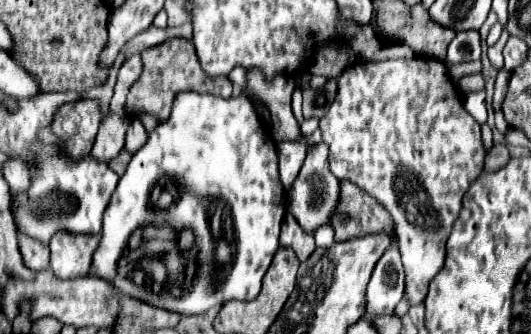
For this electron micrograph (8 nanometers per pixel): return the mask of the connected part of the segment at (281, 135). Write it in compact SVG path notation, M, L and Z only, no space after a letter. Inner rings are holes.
M260 70L246 72L246 92L252 100L264 104L270 110L270 128L276 143L300 138L300 126L290 108L294 88L296 82L290 74L280 74L280 78L268 82Z

